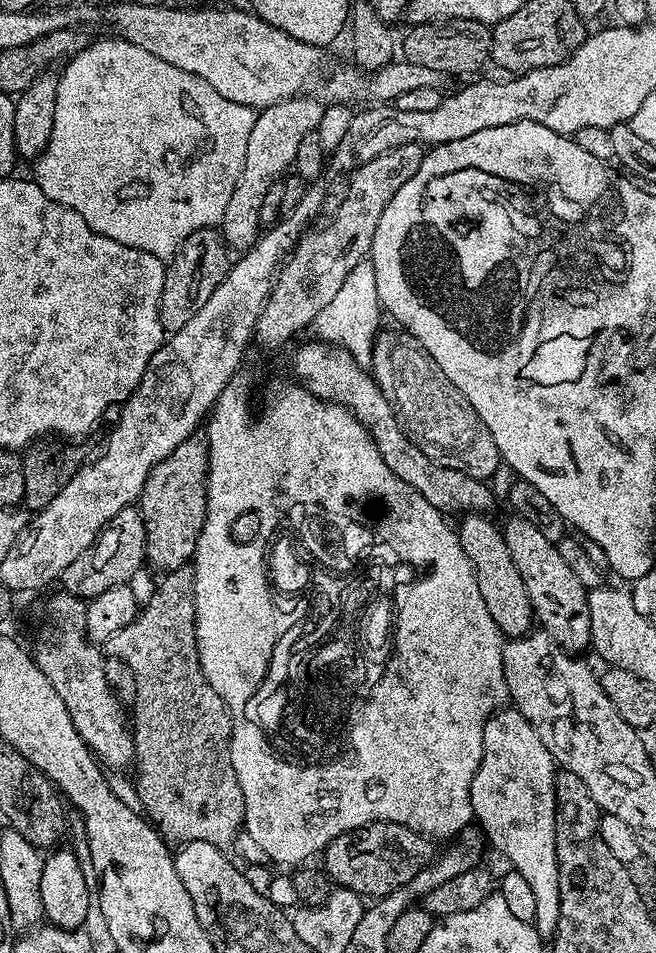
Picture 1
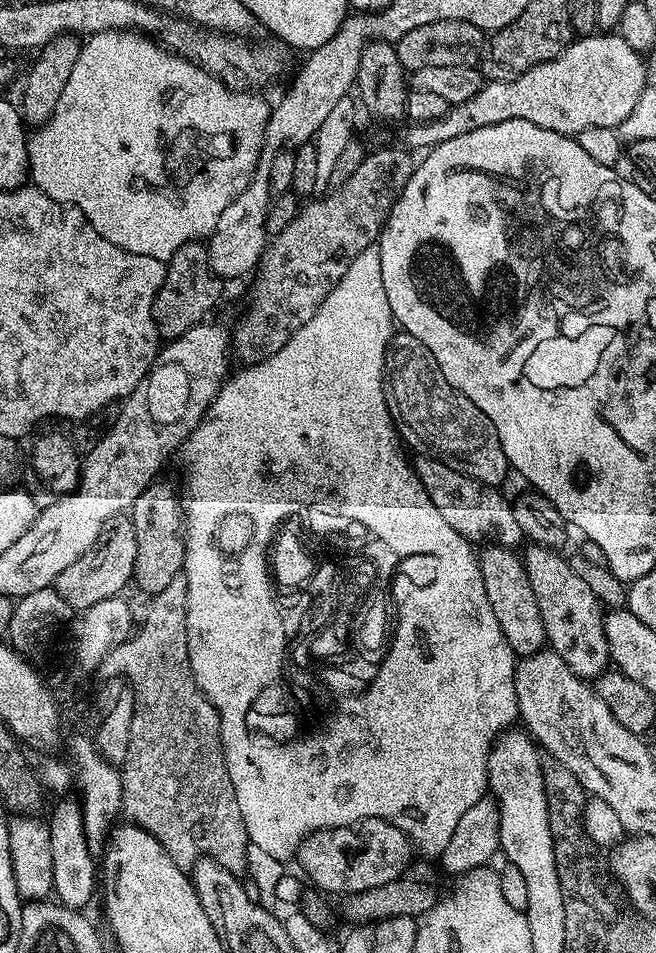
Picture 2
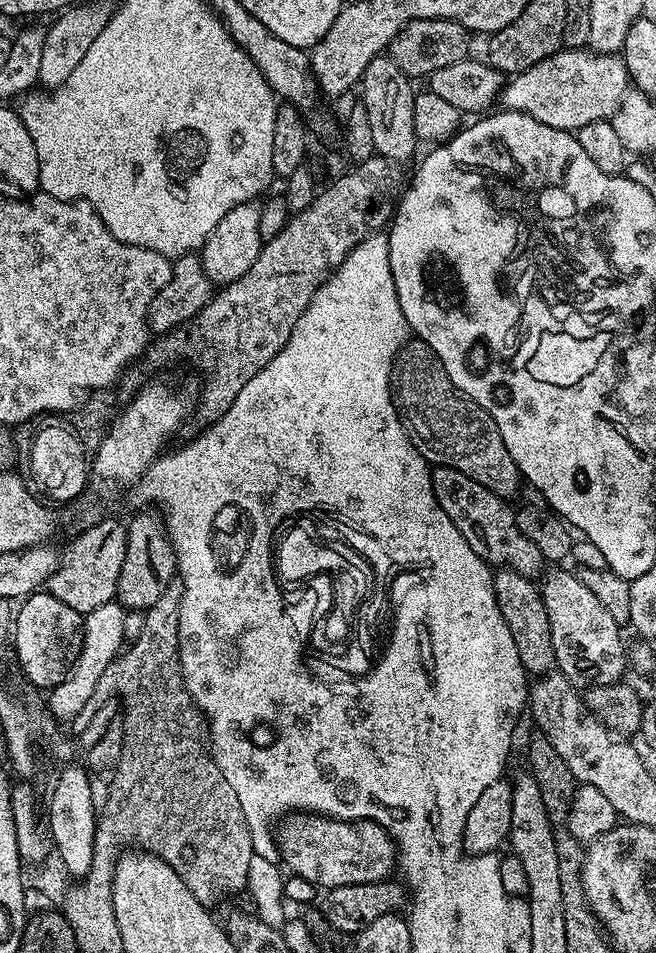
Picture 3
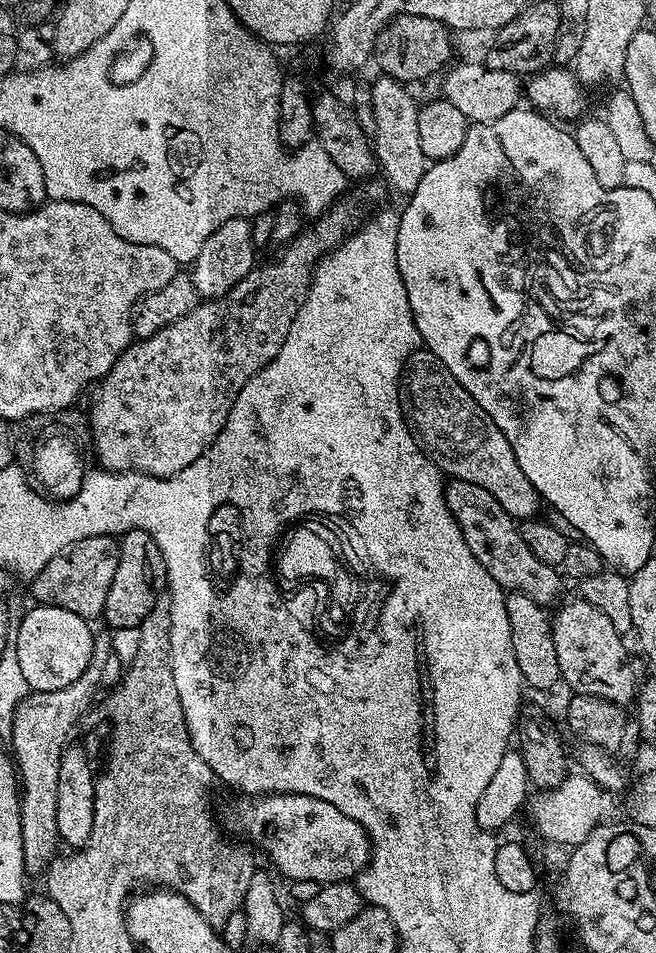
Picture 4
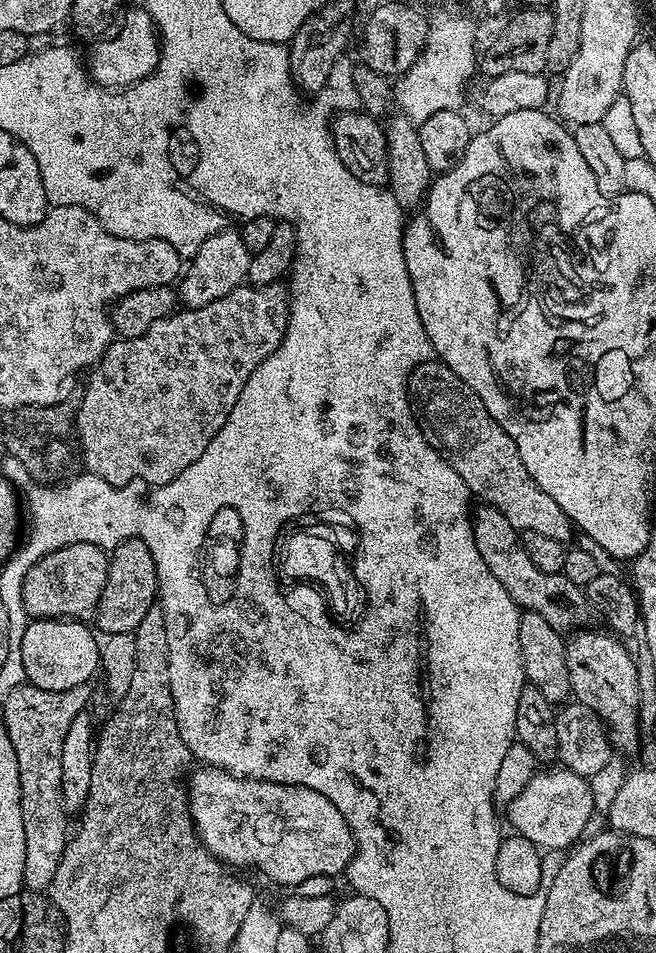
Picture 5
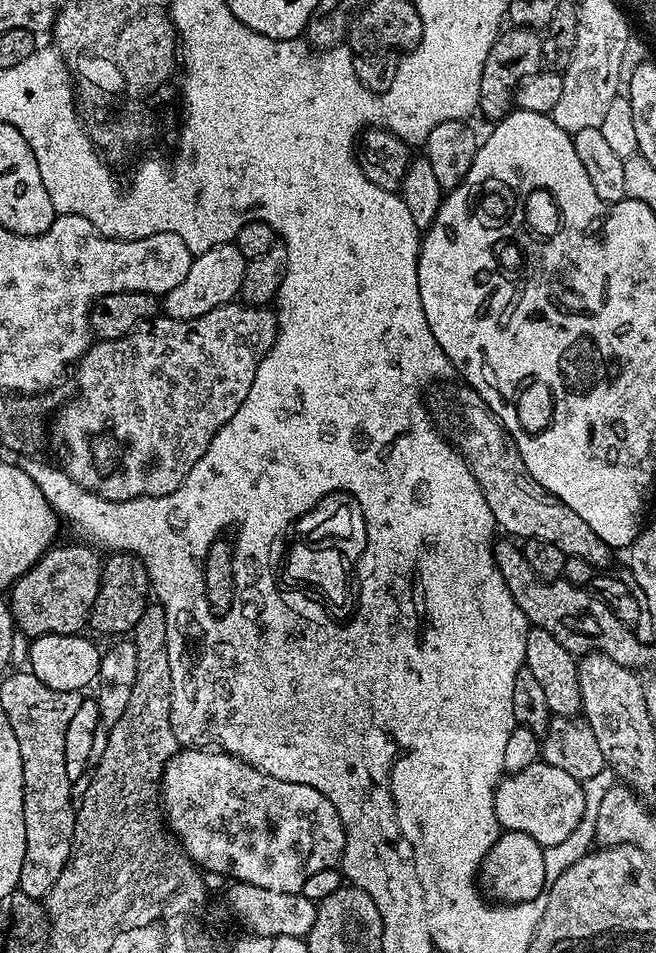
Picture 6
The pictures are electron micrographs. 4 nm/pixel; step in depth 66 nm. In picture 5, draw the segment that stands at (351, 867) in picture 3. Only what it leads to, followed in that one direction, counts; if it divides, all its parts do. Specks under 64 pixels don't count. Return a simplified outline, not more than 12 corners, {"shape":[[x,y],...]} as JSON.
{"shape":[[211,766],[186,780],[201,842],[276,884],[339,877],[346,818],[318,790]]}

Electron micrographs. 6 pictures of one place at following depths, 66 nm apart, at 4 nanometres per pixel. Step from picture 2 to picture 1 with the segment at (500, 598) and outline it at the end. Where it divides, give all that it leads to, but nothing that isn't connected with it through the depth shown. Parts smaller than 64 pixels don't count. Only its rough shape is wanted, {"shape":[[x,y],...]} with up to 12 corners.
{"shape":[[461,515],[460,545],[505,637],[534,628],[501,527]]}

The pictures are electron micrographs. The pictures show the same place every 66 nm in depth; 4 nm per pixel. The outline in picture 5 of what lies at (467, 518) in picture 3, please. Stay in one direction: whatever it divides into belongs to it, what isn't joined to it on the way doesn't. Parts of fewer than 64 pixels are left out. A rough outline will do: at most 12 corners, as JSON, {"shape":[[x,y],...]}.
{"shape":[[491,506],[471,522],[482,562],[524,612],[562,634],[590,613],[585,589],[530,562]]}

